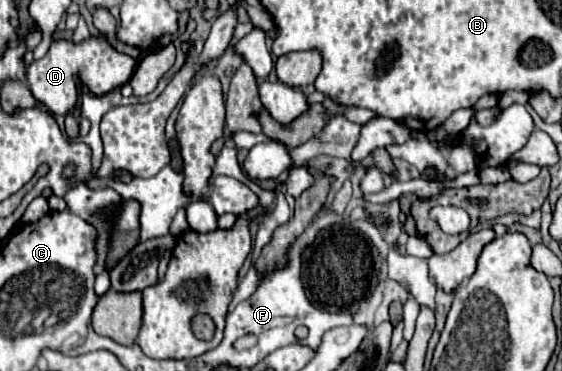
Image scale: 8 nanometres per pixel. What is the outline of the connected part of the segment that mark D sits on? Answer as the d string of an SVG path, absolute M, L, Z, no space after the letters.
M104 36L88 38L84 42L68 42L68 40L54 40L48 54L42 60L36 60L28 66L28 86L32 96L46 104L50 112L66 116L74 110L78 102L78 86L88 86L94 94L106 94L108 90L124 86L136 68L136 60L116 52Z

